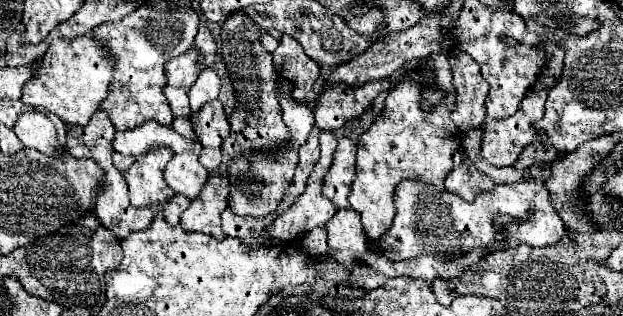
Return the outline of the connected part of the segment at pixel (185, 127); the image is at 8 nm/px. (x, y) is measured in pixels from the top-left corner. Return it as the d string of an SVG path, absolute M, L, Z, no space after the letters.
M184 117L174 118L171 126L180 135L192 141L196 140L196 134L193 131L192 125L188 120L188 118L184 118Z

